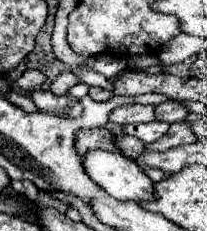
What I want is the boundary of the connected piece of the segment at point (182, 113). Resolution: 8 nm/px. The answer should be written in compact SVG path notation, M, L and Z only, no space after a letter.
M164 101L160 105L156 105L156 119L158 121L166 121L166 123L176 123L176 121L184 121L188 117L190 109L186 105L182 105L180 101Z

